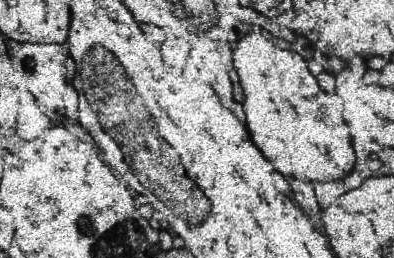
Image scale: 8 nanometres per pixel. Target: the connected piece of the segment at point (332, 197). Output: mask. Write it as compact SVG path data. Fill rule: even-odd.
M346 174L342 176L342 180L324 180L324 182L312 182L312 188L316 192L318 198L318 206L320 210L324 210L326 206L334 204L344 192L356 188L356 174Z

